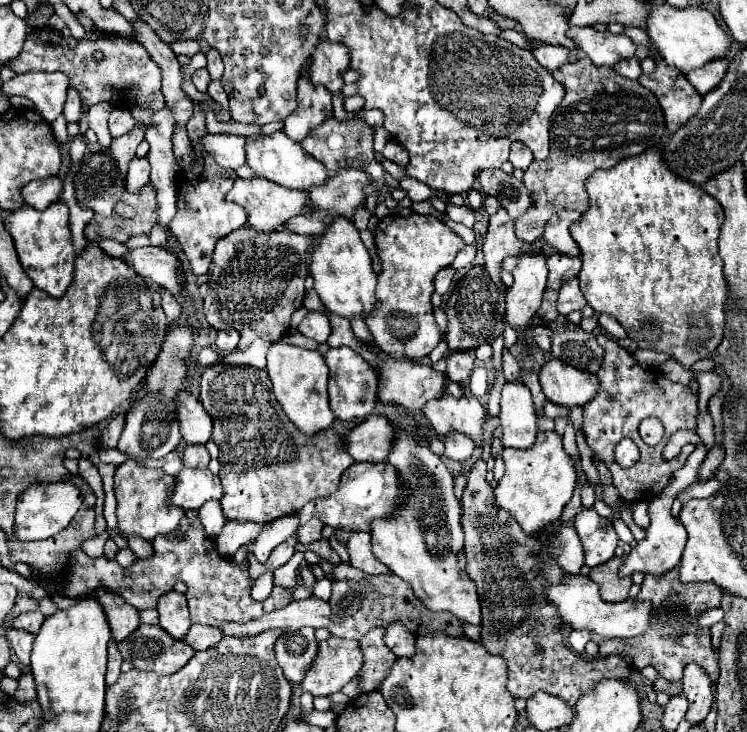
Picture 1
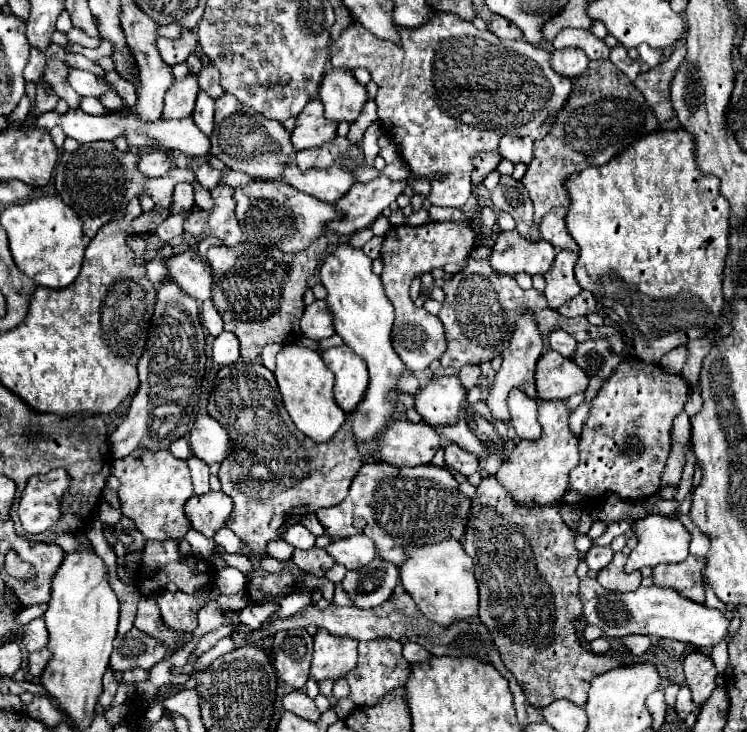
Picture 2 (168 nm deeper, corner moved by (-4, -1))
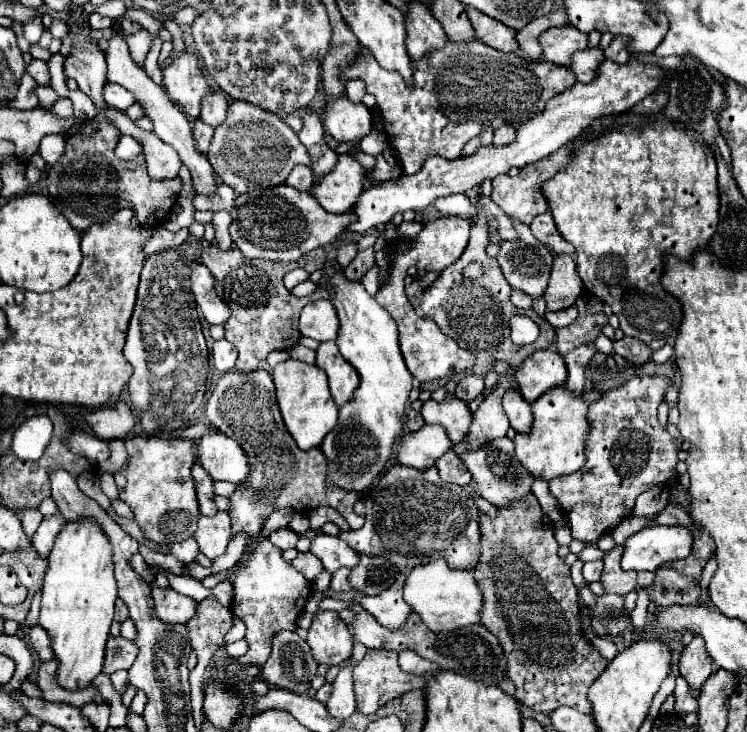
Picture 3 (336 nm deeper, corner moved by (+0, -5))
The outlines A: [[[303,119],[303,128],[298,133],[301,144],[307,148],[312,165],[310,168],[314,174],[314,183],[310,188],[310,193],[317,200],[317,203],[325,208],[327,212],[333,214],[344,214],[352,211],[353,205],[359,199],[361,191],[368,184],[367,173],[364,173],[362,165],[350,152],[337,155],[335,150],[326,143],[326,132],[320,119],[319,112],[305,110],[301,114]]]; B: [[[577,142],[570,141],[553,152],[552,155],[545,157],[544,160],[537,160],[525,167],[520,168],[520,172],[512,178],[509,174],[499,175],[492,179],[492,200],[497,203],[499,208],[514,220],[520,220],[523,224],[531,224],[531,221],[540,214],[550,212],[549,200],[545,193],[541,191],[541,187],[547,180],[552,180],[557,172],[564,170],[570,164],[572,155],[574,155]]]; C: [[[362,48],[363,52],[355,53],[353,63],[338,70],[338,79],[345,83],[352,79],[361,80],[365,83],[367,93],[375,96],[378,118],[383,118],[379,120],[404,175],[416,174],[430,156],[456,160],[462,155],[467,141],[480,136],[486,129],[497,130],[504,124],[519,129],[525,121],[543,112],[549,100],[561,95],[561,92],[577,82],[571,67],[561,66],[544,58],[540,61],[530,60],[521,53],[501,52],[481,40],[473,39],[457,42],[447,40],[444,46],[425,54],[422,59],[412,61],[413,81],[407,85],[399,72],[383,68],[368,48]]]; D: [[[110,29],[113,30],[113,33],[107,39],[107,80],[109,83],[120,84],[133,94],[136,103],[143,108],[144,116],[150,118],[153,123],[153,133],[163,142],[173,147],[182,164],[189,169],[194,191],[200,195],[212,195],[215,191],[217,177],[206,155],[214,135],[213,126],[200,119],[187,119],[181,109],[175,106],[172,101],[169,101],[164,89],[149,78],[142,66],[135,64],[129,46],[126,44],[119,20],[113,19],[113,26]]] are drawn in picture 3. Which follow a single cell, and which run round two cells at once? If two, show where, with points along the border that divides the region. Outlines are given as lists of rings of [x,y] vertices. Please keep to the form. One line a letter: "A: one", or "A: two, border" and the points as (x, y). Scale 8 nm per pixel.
A: two, border (338, 155), (333, 167), (315, 182)
B: one
C: one
D: two, border (192, 120), (191, 132), (195, 146), (201, 153), (206, 154)

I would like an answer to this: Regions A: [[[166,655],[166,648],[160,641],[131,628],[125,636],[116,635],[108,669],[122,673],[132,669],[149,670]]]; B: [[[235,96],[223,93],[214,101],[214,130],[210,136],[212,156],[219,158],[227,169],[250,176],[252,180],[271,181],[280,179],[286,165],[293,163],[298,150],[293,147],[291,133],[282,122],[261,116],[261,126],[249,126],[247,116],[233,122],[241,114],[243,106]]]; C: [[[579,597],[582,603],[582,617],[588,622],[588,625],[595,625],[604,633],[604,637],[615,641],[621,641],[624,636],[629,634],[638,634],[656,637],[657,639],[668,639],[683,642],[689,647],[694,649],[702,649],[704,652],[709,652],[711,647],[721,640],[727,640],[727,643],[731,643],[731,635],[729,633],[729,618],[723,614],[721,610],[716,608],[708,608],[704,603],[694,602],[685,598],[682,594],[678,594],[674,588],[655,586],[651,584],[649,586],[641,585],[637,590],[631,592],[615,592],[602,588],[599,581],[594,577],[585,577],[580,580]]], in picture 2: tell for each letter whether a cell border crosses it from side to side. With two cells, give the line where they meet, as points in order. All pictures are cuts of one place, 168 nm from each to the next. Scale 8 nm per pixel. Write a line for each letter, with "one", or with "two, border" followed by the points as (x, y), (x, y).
A: one
B: one
C: one

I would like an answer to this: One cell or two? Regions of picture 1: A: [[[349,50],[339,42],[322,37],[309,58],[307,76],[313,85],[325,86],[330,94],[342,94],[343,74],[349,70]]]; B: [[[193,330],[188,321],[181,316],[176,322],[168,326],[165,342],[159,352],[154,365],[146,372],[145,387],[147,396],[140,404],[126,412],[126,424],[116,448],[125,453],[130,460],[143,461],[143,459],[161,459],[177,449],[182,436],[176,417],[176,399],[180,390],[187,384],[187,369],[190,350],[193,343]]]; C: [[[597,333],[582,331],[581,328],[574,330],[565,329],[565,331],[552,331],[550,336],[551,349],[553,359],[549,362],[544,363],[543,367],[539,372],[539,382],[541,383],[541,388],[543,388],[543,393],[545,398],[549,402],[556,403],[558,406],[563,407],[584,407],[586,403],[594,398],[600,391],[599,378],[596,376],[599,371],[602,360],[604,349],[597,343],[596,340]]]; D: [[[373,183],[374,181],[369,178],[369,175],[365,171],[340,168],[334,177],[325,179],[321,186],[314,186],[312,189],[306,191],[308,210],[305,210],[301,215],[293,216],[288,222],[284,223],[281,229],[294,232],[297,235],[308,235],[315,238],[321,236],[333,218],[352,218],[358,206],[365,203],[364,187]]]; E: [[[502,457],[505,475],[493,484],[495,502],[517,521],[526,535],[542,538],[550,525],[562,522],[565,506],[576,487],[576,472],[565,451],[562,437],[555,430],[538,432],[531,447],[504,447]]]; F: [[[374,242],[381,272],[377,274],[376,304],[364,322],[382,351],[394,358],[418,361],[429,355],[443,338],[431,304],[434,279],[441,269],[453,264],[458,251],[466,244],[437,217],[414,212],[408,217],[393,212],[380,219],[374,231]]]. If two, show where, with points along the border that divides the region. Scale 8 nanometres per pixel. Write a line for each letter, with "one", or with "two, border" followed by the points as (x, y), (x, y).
A: one
B: one
C: two, border (553, 358), (556, 357), (580, 370), (586, 370), (595, 374)
D: one
E: one
F: one

